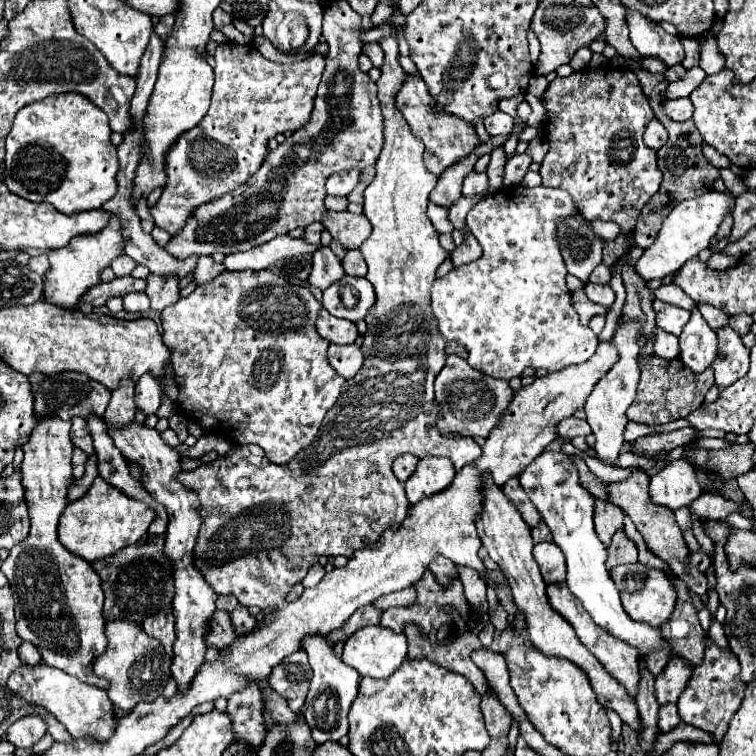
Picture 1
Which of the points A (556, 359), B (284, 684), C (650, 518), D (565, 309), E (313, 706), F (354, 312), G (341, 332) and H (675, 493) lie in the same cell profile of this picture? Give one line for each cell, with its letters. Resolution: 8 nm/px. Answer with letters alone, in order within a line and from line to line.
A D
B
C
E
F
G
H

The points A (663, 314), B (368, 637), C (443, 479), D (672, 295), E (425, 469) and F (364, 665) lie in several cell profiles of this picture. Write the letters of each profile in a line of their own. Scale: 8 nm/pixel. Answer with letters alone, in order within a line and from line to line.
A
B F
C E
D

